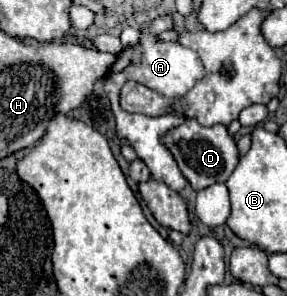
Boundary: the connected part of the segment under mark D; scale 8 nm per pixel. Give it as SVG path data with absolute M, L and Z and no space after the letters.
M188 118L176 130L172 130L172 132L168 132L164 136L164 144L174 154L182 174L186 176L186 180L190 182L190 186L196 192L204 190L204 188L208 188L212 184L226 182L230 178L230 174L234 172L236 164L240 162L240 152L238 152L236 140L228 134L226 126L222 126L222 124L204 128L204 126L200 126L196 122L196 118Z

